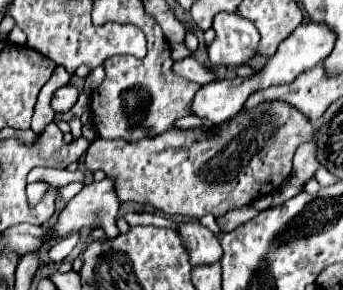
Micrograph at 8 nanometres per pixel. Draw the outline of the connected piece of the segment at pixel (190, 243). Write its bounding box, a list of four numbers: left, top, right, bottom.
[177,221,223,265]

